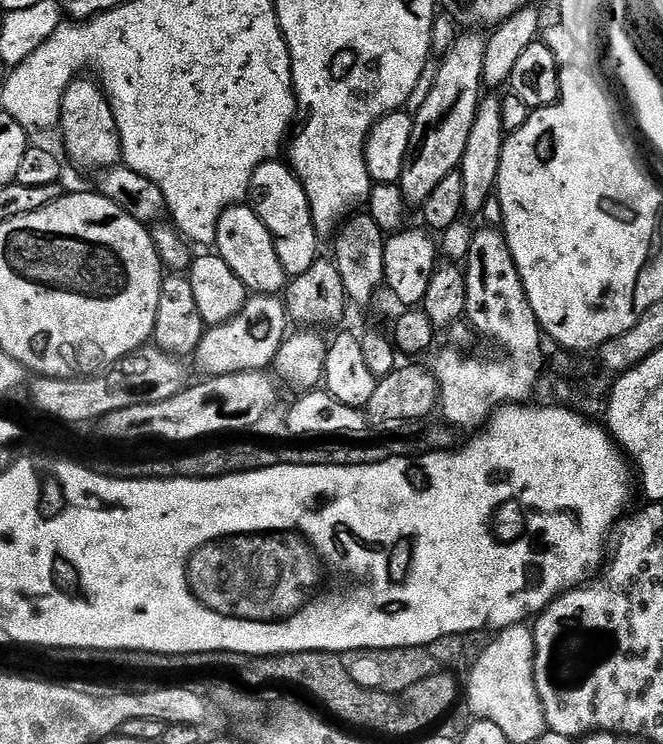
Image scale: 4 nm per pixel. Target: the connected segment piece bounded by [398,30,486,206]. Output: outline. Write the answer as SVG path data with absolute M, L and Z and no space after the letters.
M464 30L453 40L448 51L443 53L440 69L436 72L436 77L432 80L432 85L428 88L428 93L424 96L424 101L420 104L420 109L414 112L412 122L412 137L408 147L408 160L404 164L404 169L398 181L399 188L404 192L404 197L409 205L422 206L426 198L434 192L434 186L442 182L446 174L457 171L464 162L466 154L466 141L470 138L470 126L474 126L476 111L482 99L482 85L484 84L484 45L485 37L479 36L479 31Z

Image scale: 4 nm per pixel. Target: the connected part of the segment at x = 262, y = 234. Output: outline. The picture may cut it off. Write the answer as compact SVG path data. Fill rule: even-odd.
M247 203L233 204L220 215L216 227L215 251L238 274L238 278L252 294L280 294L287 289L290 277L278 258L278 250L270 230L258 218L255 208Z

